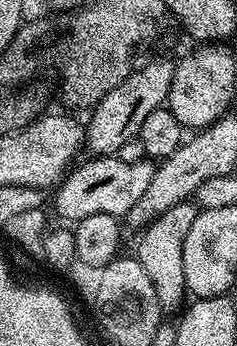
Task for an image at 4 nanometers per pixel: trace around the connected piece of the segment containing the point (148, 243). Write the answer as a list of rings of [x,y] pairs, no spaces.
[[[188,200],[177,203],[148,223],[142,229],[145,231],[142,232],[141,239],[137,242],[135,256],[139,260],[139,264],[143,264],[147,276],[151,276],[151,280],[155,284],[155,296],[159,296],[162,311],[169,312],[169,310],[177,309],[177,311],[180,311],[186,301],[187,289],[184,278],[183,244],[187,238],[188,229],[191,228],[191,224],[194,224],[198,213],[199,207],[196,201]]]

